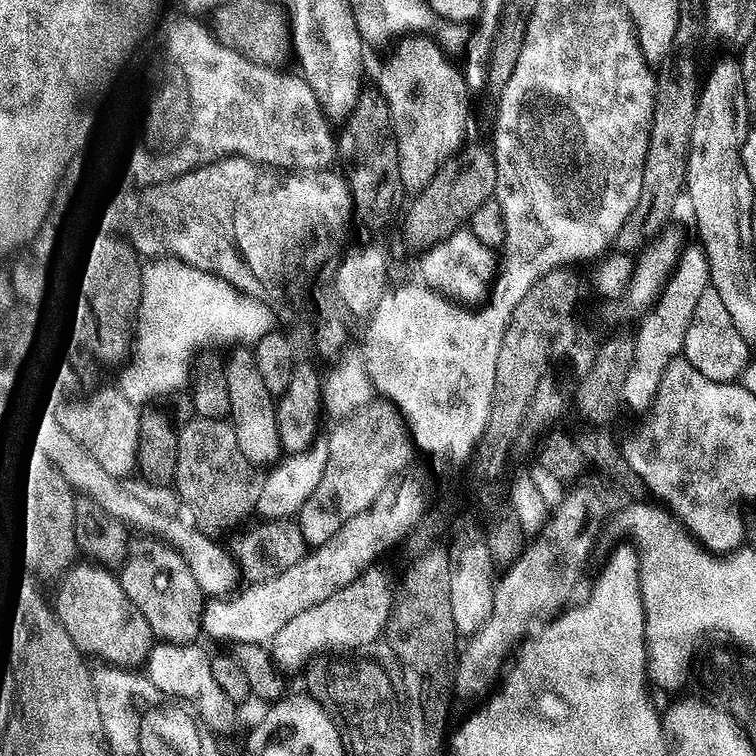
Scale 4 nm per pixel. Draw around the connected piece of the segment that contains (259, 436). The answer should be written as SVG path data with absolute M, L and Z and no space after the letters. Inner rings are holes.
M236 346L231 349L232 357L229 355L226 360L226 382L230 385L230 402L232 411L230 413L231 423L236 426L238 434L238 446L242 446L242 454L257 466L272 466L281 459L282 449L280 439L278 438L278 418L276 417L277 397L273 396L272 391L268 389L267 380L263 377L262 370L257 364L257 357L253 349L248 346Z

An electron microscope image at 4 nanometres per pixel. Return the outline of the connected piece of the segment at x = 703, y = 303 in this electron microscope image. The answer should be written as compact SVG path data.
M715 290L704 292L694 310L690 330L686 332L683 359L690 361L698 374L706 374L710 382L731 384L741 379L748 364L748 348L749 341L744 339L738 326L734 326L734 318L730 318L730 310L726 310L722 298L718 298Z

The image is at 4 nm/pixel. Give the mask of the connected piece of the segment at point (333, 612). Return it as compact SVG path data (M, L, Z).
M380 566L367 568L354 582L350 582L348 586L344 586L342 590L338 590L336 594L331 594L330 598L324 602L319 602L308 610L304 610L300 614L290 619L278 634L274 634L270 643L270 653L273 661L277 665L281 664L300 664L307 665L308 661L319 657L320 652L328 652L327 654L336 654L341 650L364 650L372 644L376 639L385 635L390 621L394 616L394 598L392 602L392 580L386 573L380 569Z

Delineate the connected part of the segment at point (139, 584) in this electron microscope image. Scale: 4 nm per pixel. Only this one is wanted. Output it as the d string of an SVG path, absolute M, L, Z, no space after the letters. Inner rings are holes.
M144 538L131 545L126 559L123 561L124 570L119 571L120 584L126 590L126 594L142 610L142 614L148 619L148 625L153 633L164 642L192 642L200 636L203 626L203 614L206 603L204 592L198 586L198 578L194 578L194 570L183 554L169 541L163 538Z

